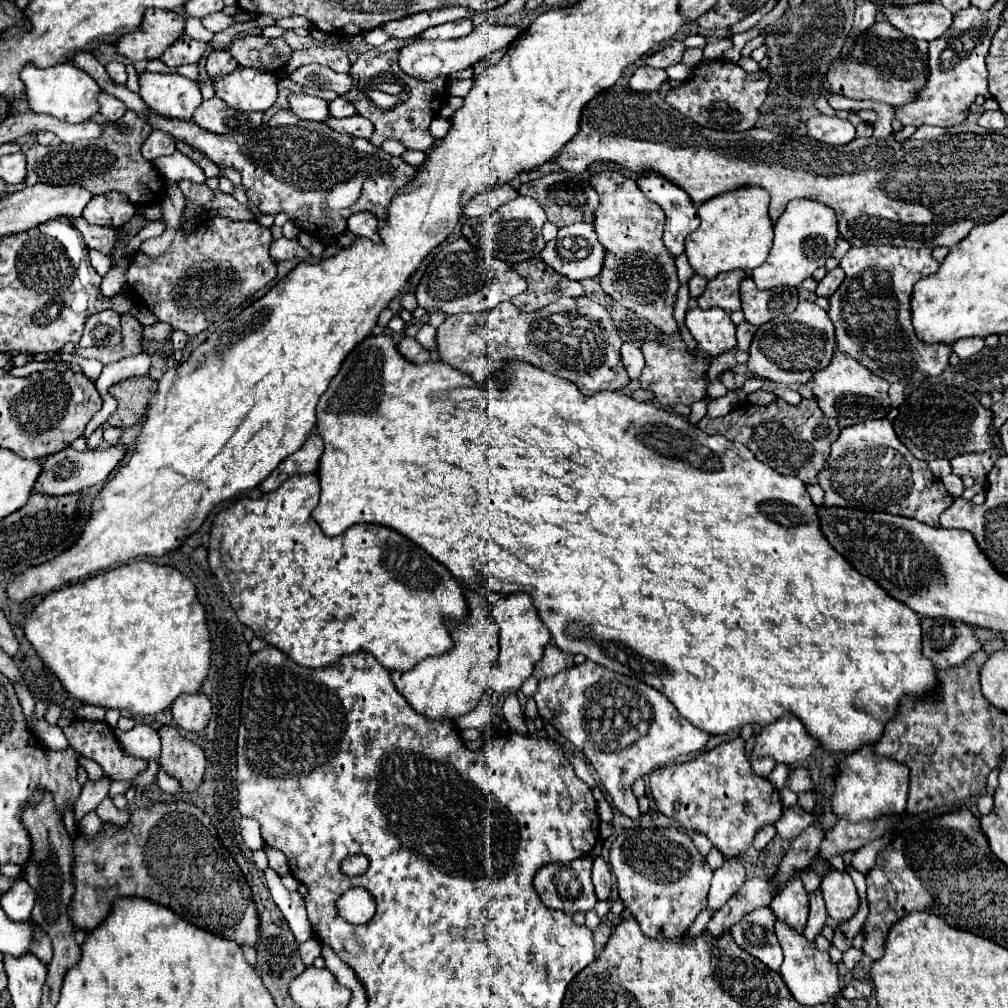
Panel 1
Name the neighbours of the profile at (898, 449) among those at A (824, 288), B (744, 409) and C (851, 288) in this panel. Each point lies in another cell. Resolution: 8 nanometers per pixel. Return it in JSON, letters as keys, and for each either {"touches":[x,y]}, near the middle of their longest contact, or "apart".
{"A":"apart","B":{"touches":[827,456]},"C":"apart"}

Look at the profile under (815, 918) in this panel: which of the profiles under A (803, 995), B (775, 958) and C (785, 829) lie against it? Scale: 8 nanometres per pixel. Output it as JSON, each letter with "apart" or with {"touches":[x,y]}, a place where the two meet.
{"A":{"touches":[807,938]},"B":"apart","C":"apart"}

